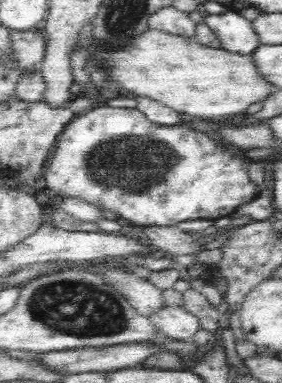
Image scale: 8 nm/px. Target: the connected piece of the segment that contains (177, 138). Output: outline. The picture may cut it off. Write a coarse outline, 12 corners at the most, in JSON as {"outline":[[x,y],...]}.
{"outline":[[133,106],[77,114],[44,187],[143,227],[261,195],[247,159]]}

